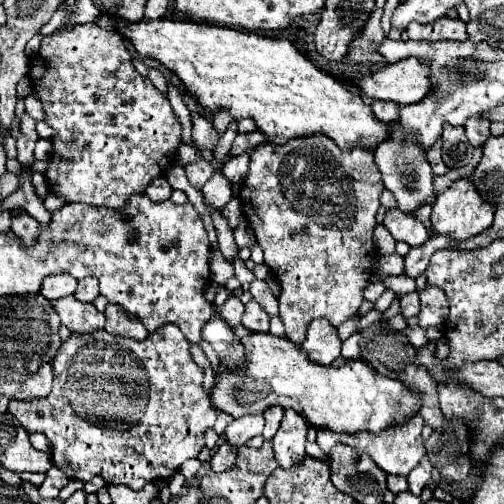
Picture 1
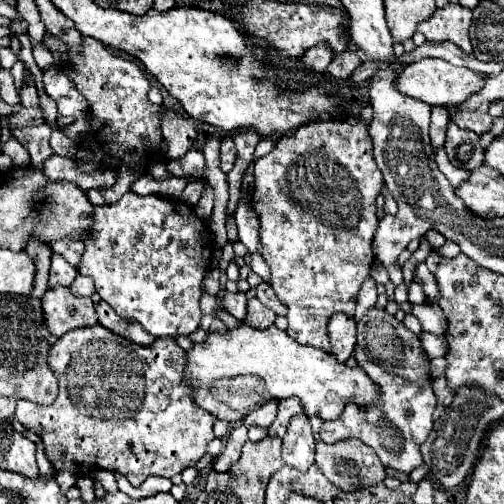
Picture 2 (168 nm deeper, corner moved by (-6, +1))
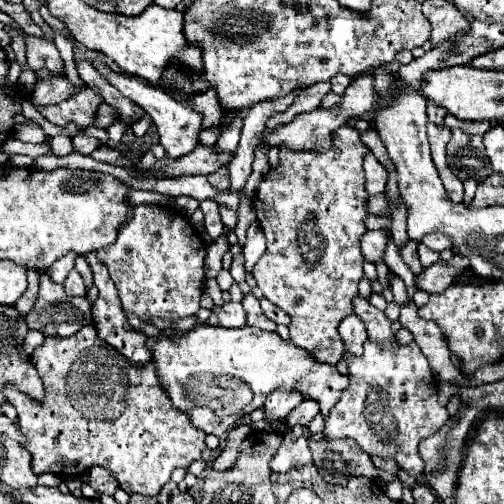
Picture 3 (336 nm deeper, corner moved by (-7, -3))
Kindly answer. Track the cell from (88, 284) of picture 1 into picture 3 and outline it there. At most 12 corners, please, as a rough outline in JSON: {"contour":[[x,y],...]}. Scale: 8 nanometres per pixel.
{"contour":[[76,270],[68,274],[68,296],[86,296],[84,280]]}

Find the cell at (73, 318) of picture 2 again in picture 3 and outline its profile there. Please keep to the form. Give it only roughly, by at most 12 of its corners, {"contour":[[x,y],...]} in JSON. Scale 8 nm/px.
{"contour":[[40,276],[28,328],[72,336],[92,322],[90,302]]}

